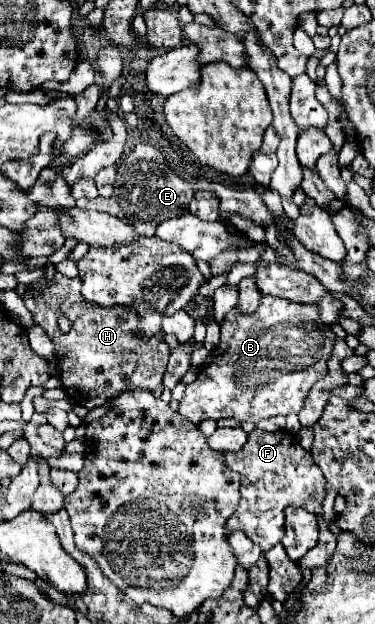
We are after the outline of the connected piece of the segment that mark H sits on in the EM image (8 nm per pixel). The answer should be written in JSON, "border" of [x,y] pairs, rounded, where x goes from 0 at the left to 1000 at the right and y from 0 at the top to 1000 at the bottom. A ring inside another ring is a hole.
{"border":[[[149,438],[139,457],[117,460],[112,450],[96,450],[91,473],[64,479],[91,508],[91,518],[117,524],[144,546],[149,585],[160,585],[160,611],[176,633],[192,643],[229,649],[235,655],[368,620],[395,623],[427,636],[437,627],[432,604],[453,575],[453,559],[432,546],[432,534],[411,537],[411,543],[379,543],[368,537],[368,508],[357,498],[325,492],[272,495],[267,489],[251,489],[213,473],[213,457],[219,454],[208,444],[181,447]],[[165,502],[192,514],[187,534],[160,534],[155,527],[149,511]]]}

